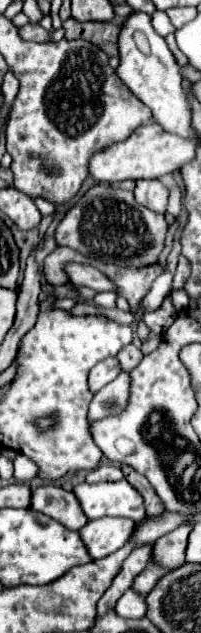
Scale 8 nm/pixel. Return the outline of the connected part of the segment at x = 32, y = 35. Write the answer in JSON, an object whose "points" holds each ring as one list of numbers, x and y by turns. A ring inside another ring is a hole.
{"points":[[25,24,19,28,19,36,23,40,31,40,31,42,49,42,51,40,51,32,47,32,41,26,35,24]]}

